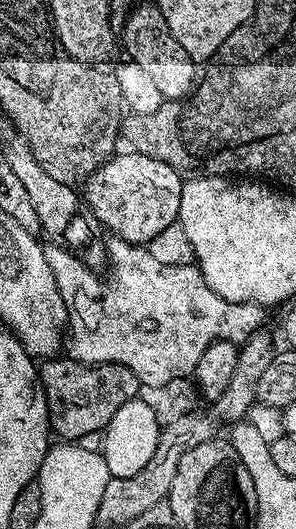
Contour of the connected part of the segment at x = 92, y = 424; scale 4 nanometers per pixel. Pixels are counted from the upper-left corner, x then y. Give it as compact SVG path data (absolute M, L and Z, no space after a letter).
M68 357L46 358L39 367L39 386L45 394L52 434L61 441L79 441L87 433L104 432L119 405L138 398L141 382L129 367L114 363L80 363Z

